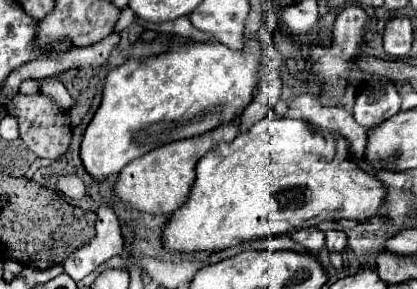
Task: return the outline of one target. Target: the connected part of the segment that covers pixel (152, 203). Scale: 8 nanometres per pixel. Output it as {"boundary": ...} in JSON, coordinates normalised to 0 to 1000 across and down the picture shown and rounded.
{"boundary":[[[552,422],[542,436],[528,436],[523,450],[504,450],[504,464],[484,464],[475,478],[427,484],[393,505],[379,505],[345,533],[341,547],[326,547],[326,561],[312,561],[293,581],[283,630],[278,630],[278,678],[293,699],[312,699],[317,720],[336,734],[369,734],[408,747],[432,706],[446,699],[456,651],[465,637],[465,574],[470,561],[513,512],[528,478],[566,478],[571,471],[571,422]]]}

